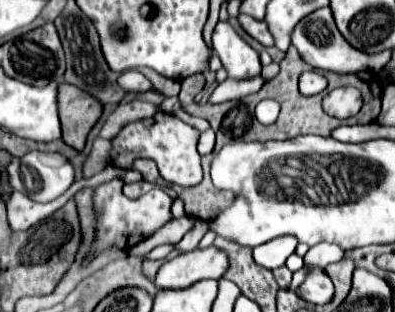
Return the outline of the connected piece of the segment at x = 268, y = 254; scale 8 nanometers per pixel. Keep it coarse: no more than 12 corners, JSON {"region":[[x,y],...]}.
{"region":[[280,236],[254,248],[256,264],[280,268],[298,240]]}

